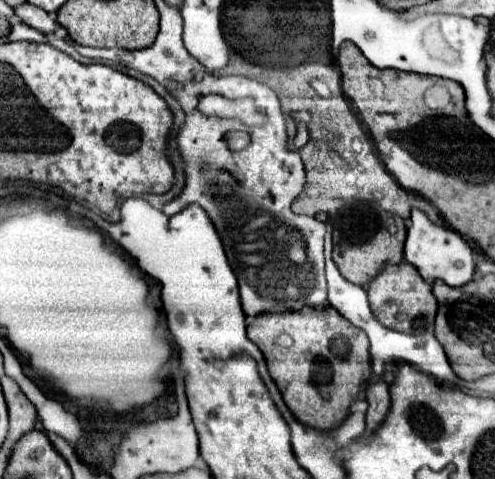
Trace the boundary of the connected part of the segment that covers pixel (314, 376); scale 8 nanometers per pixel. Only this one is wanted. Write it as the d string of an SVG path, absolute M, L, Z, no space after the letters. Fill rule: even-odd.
M304 307L300 311L262 313L254 317L254 321L248 325L248 337L262 349L270 377L278 385L290 413L298 417L302 425L324 431L324 429L336 429L338 425L344 423L344 419L350 413L350 405L360 393L362 383L370 377L370 351L368 351L370 345L362 329L354 327L332 307L324 309Z

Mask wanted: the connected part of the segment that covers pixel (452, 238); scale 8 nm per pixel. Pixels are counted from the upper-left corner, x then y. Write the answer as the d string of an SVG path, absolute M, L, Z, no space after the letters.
M412 209L404 257L412 263L424 279L442 279L450 287L466 285L474 275L474 257L472 247L460 237L460 233L434 225L422 211Z

